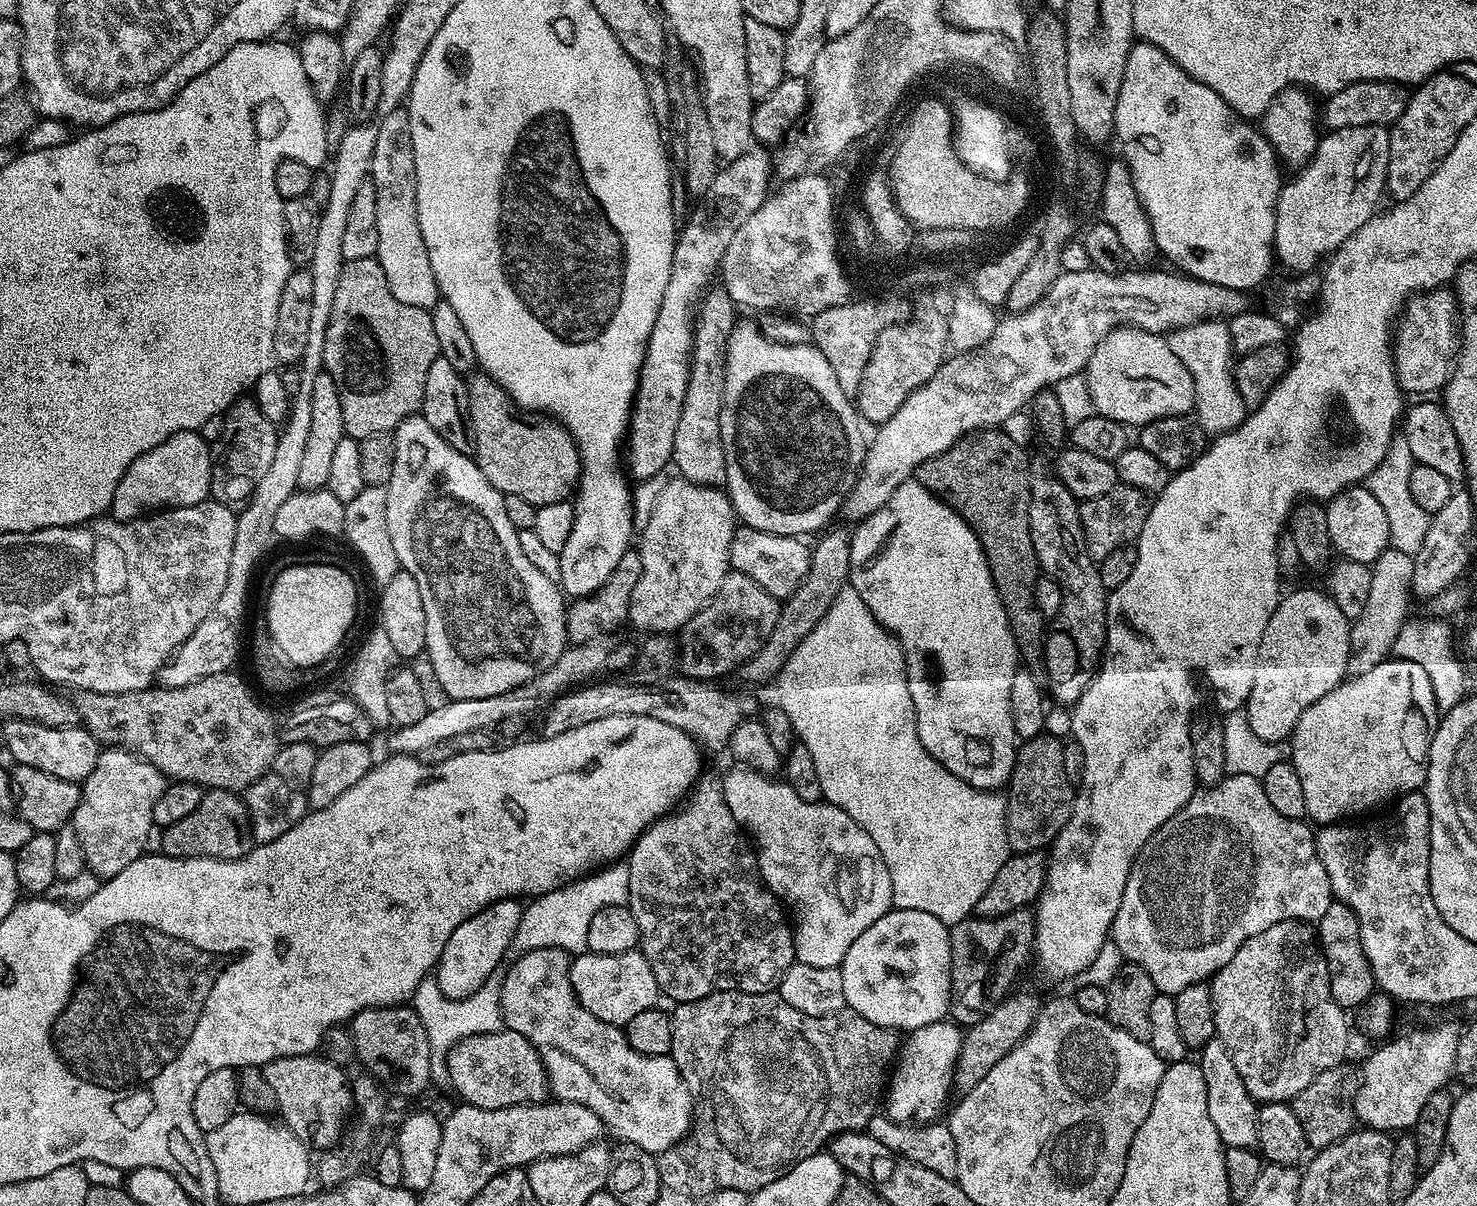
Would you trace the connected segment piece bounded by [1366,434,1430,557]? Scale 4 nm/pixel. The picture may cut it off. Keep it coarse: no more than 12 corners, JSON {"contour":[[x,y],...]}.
{"contour":[[1400,434],[1366,486],[1390,522],[1389,545],[1415,557],[1430,513],[1410,494]]}

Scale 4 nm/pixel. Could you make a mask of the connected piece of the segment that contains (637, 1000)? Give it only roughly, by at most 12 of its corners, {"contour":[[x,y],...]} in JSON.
{"contour":[[639,950],[585,951],[568,973],[580,1005],[623,1026],[662,1000]]}

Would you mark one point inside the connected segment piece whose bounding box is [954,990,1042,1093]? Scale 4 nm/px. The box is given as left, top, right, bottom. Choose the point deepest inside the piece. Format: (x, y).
(988, 1041)

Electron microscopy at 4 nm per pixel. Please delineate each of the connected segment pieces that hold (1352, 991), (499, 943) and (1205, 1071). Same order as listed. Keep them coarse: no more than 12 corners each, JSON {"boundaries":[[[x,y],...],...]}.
{"boundaries":[[[1333,899],[1315,921],[1330,994],[1359,1009],[1377,986],[1354,910]],[[499,900],[450,934],[434,969],[446,998],[497,975],[523,913]],[[1226,1046],[1198,1056],[1225,1148],[1258,1145],[1258,1104]]]}

